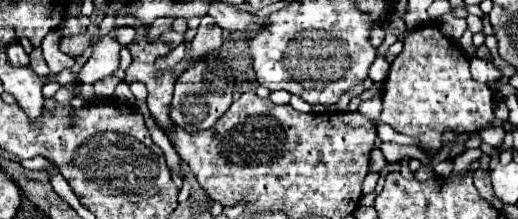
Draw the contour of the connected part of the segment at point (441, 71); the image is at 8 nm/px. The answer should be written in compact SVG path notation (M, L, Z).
M432 21L424 27L408 29L404 35L404 49L396 57L396 61L390 67L390 73L384 81L384 91L382 91L382 123L388 123L396 133L404 133L410 137L420 139L426 143L426 147L431 151L437 151L440 147L442 133L446 129L454 133L472 133L482 129L494 119L492 111L492 91L488 85L478 83L470 75L470 59L462 55L456 43L448 41L440 27Z

